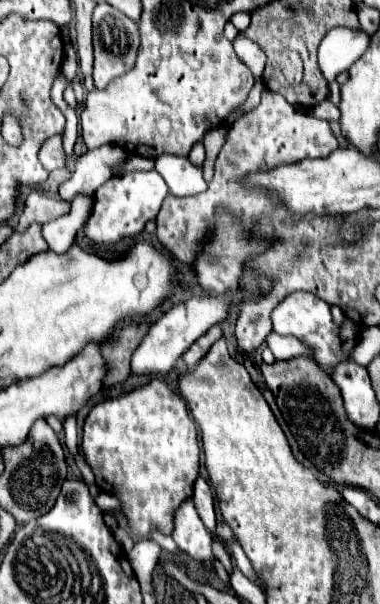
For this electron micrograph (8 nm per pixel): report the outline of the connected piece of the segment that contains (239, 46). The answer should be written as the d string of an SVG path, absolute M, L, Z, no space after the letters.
M240 31L240 33L236 35L236 39L234 39L234 51L236 51L236 55L250 67L250 71L252 71L256 77L262 75L264 65L266 65L266 55L264 55L264 51L262 51L254 41L250 41L250 39L244 35L244 31Z

